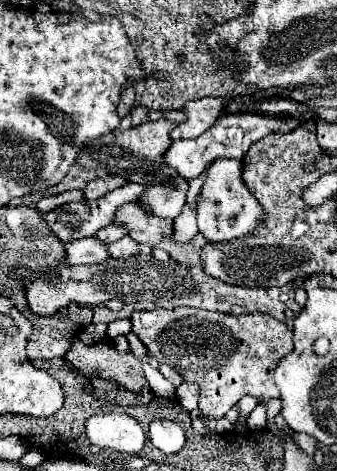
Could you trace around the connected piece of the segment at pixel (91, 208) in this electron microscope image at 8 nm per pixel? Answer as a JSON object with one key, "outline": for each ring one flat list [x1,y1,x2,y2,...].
{"outline":[[124,184,122,188,116,188,112,192,108,192,106,196,102,198,96,198,96,200,84,200,84,202,76,202,76,204,64,204,64,206,58,206,54,210,50,210,48,214,44,214,44,220,46,224,52,228,52,232,66,244,66,242,72,242,72,240,78,240,78,238,88,238,88,236,94,236,100,228,108,226,114,222,114,216,118,212,118,208,126,202,132,202,136,200,148,186,146,184]]}

